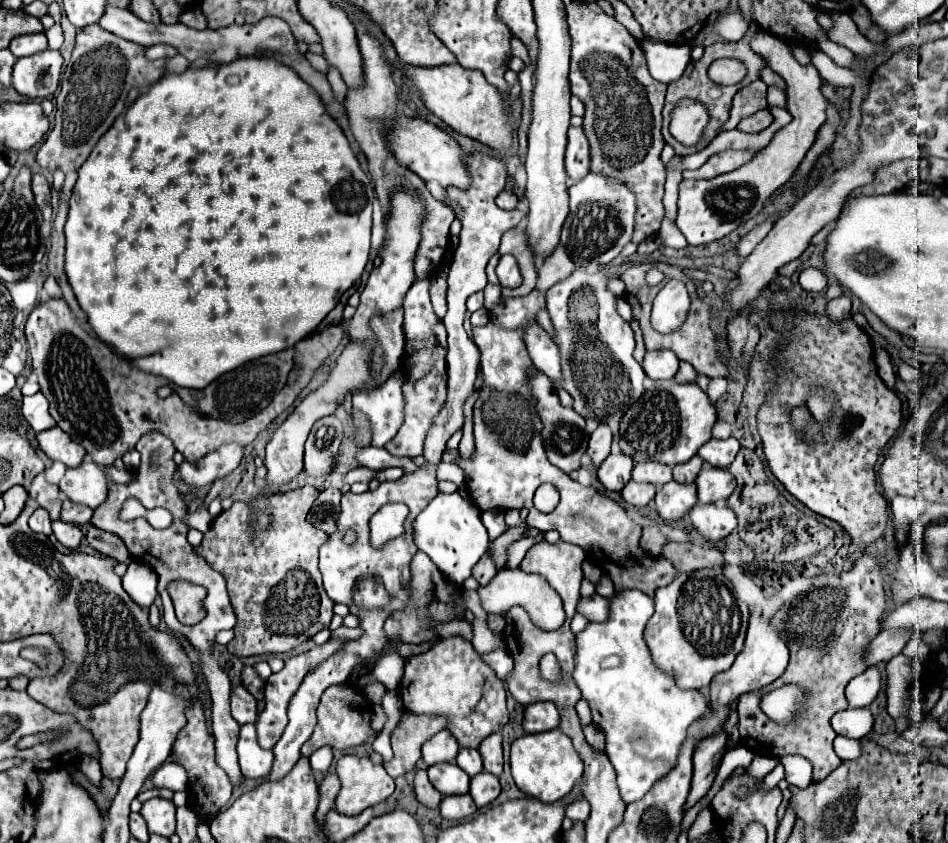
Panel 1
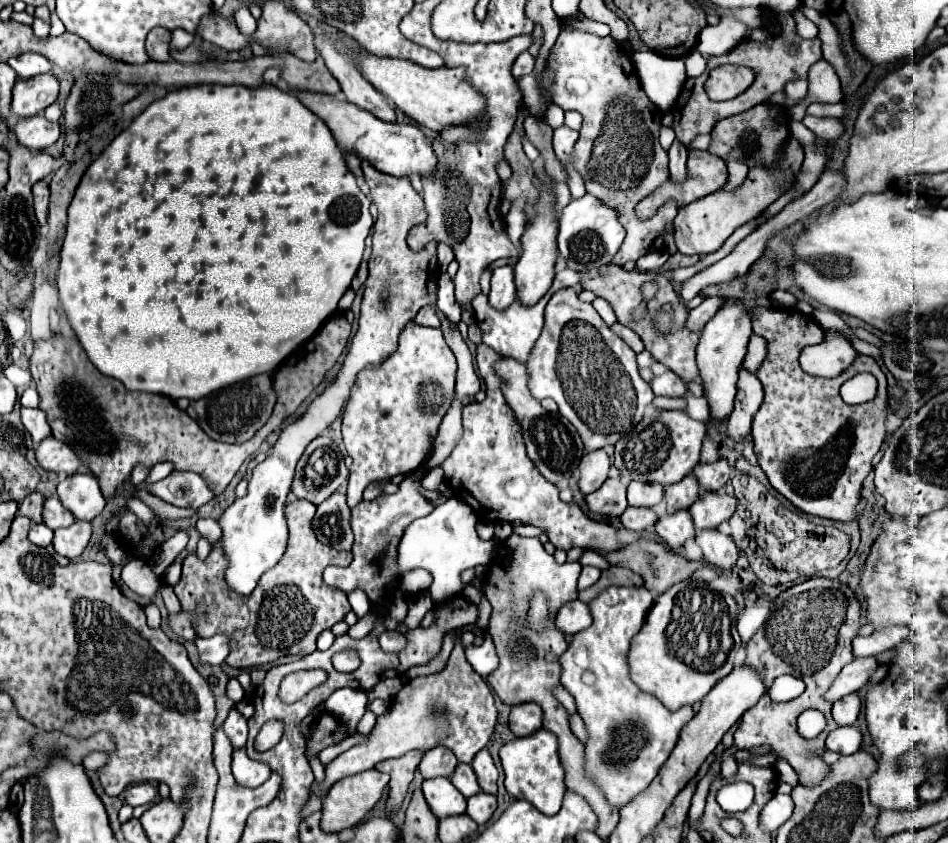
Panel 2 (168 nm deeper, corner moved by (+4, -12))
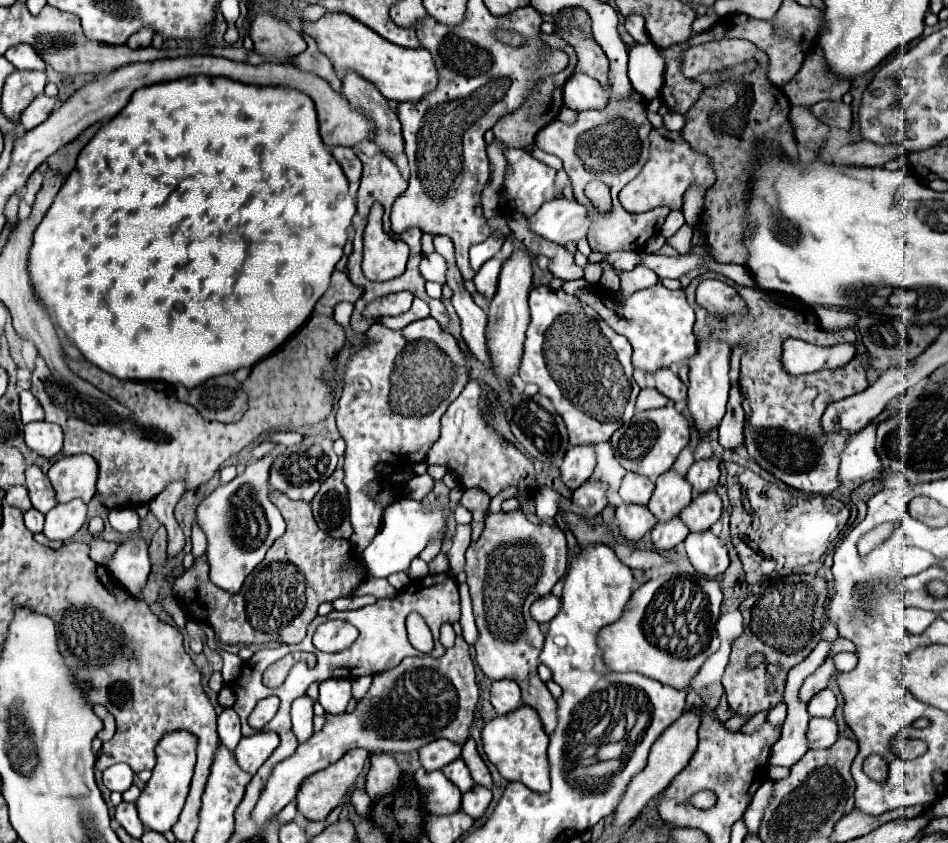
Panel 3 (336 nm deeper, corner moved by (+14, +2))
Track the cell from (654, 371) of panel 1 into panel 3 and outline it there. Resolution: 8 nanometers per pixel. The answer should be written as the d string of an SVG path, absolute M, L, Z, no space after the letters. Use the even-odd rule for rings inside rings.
M668 368L654 372L654 386L660 394L670 398L672 402L686 400L686 384Z

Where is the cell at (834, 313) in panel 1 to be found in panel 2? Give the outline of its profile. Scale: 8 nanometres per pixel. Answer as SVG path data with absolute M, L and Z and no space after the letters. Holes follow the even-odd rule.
M832 332L826 334L820 344L806 346L802 350L800 366L808 374L832 378L844 372L856 356L858 352L852 348L852 344L844 336Z

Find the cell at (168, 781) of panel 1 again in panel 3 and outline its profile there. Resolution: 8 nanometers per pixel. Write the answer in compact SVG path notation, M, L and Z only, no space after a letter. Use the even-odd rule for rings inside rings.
M114 764L104 772L104 786L112 792L126 792L132 786L132 780L134 772L128 764Z

